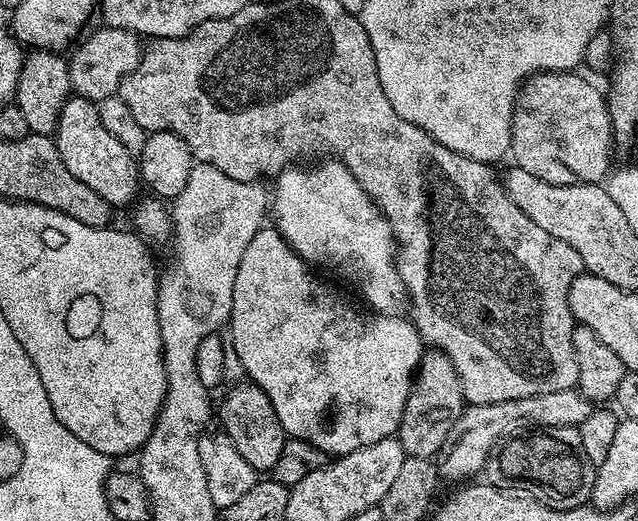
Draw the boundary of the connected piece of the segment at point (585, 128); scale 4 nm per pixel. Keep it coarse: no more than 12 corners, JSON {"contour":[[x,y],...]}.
{"contour":[[535,73],[514,101],[510,153],[557,185],[611,172],[603,90]]}

